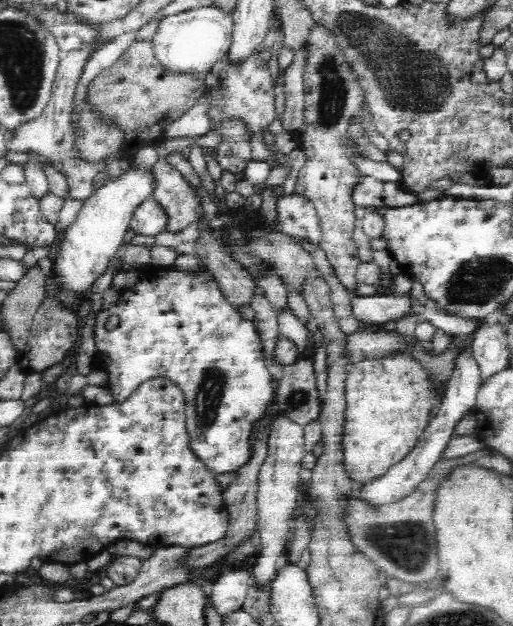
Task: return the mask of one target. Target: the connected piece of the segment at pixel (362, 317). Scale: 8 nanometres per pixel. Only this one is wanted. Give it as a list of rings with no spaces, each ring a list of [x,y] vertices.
[[[388,292],[370,296],[351,295],[352,316],[365,325],[382,326],[386,322],[395,321],[404,313],[410,313],[411,297],[410,294],[397,296]]]

